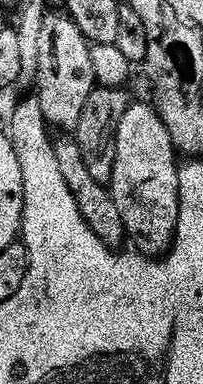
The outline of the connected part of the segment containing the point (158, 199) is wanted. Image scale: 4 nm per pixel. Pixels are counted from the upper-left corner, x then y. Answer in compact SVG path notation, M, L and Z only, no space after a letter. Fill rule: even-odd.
M129 104L116 123L116 154L110 192L122 214L127 240L132 240L141 254L160 255L171 246L176 236L180 214L180 165L176 161L178 150L166 123L161 120L159 112L148 105Z

